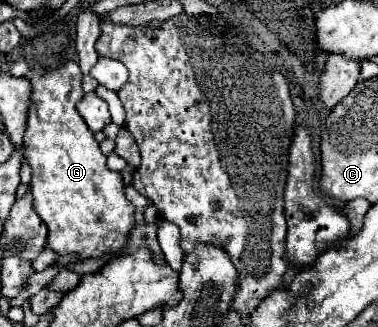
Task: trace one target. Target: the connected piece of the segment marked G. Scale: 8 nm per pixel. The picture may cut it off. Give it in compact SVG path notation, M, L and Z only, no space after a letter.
M66 60L56 68L32 66L26 78L32 84L32 104L28 110L28 128L24 134L24 158L32 168L30 190L34 194L34 210L48 226L46 244L60 256L78 254L80 260L102 258L106 254L120 254L128 244L128 234L134 228L134 206L124 196L124 182L120 172L106 166L106 156L100 152L94 134L86 128L76 104L82 100L82 72L76 62Z

